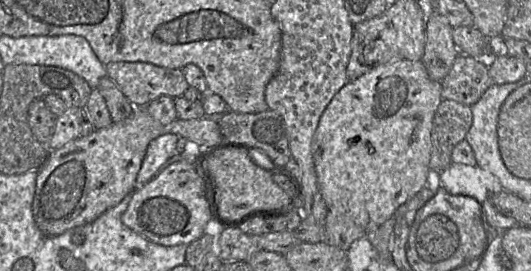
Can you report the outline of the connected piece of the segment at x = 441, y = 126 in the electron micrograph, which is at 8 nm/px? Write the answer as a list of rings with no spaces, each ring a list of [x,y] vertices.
[[[452,100],[441,101],[432,121],[430,170],[440,173],[449,168],[452,150],[465,140],[472,122],[470,106]]]

